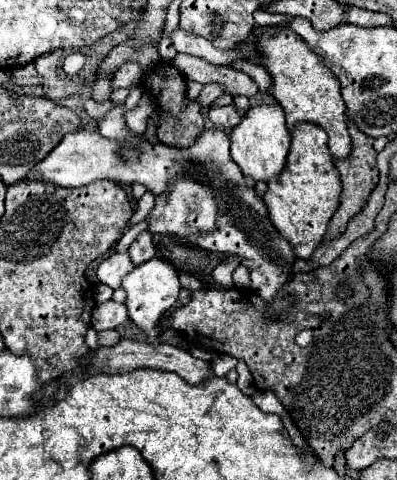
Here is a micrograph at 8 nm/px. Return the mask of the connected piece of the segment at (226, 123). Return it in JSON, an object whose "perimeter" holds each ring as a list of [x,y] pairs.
{"perimeter":[[[233,104],[231,106],[223,106],[223,108],[211,108],[207,112],[207,118],[215,128],[227,130],[227,132],[241,122],[241,116],[239,116],[239,112],[237,112],[237,108]]]}

